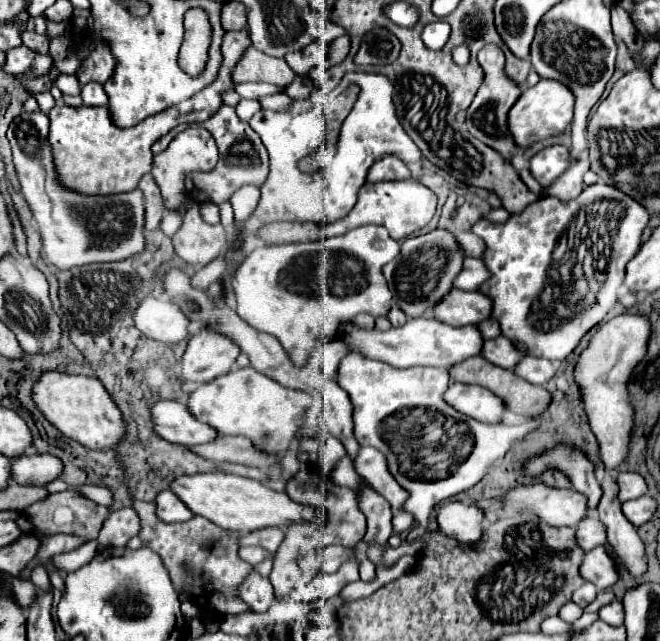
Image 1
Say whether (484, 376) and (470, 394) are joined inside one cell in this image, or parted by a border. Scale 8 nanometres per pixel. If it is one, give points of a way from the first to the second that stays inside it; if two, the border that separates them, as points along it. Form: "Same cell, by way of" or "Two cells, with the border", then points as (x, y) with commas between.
Two cells, with the border (452, 381), (465, 383), (466, 385), (479, 385), (489, 389), (500, 399), (504, 400), (508, 411)

